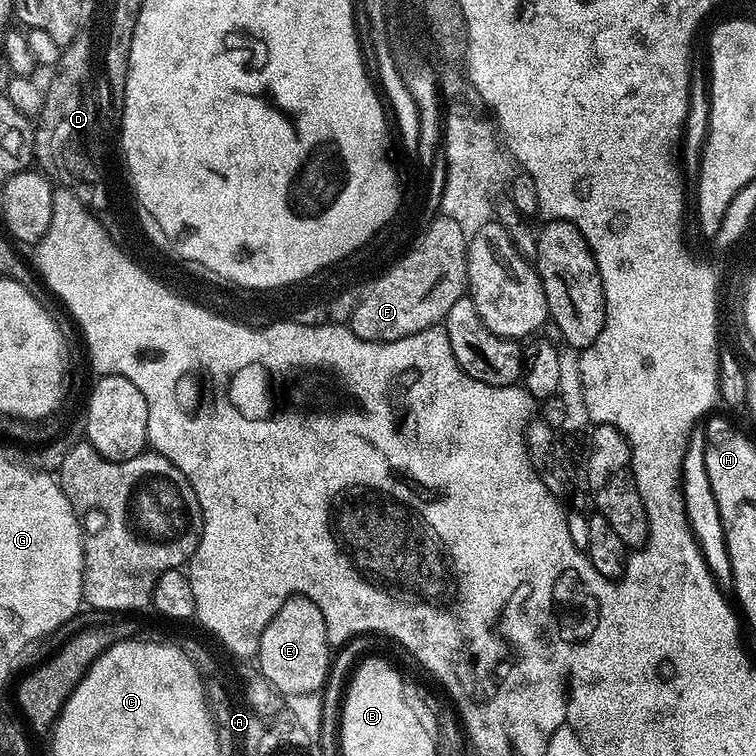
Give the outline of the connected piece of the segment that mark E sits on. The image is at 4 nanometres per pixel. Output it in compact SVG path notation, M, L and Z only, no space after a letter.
M289 596L270 618L260 635L258 667L275 691L286 695L304 694L312 688L323 689L330 665L330 645L326 618L310 598Z

